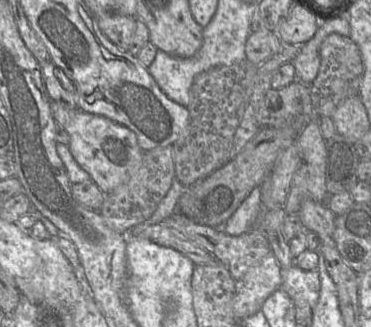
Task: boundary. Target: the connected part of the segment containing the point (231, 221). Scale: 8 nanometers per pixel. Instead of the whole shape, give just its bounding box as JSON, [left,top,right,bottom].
[221,187,260,236]

